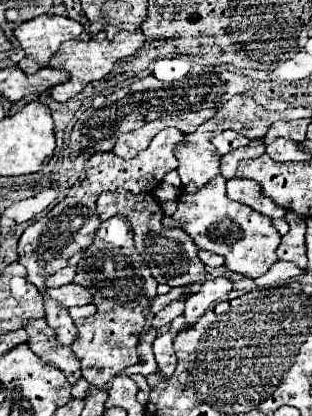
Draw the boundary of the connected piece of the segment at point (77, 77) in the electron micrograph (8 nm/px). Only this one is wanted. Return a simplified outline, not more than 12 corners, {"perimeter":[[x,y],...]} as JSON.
{"perimeter":[[119,31],[111,41],[65,41],[49,67],[71,77],[51,97],[69,101],[103,79],[145,41],[141,31]]}

